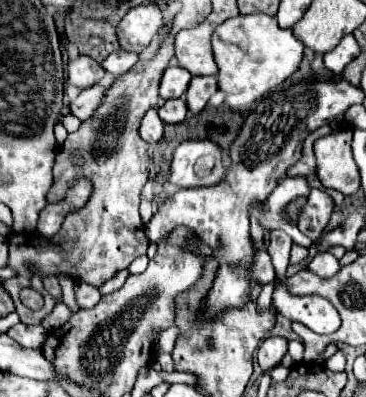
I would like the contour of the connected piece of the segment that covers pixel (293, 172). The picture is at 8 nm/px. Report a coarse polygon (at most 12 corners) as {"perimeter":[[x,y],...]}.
{"perimeter":[[329,124],[313,130],[305,138],[303,154],[285,174],[313,176],[315,172],[313,142],[319,136],[333,132]]}

